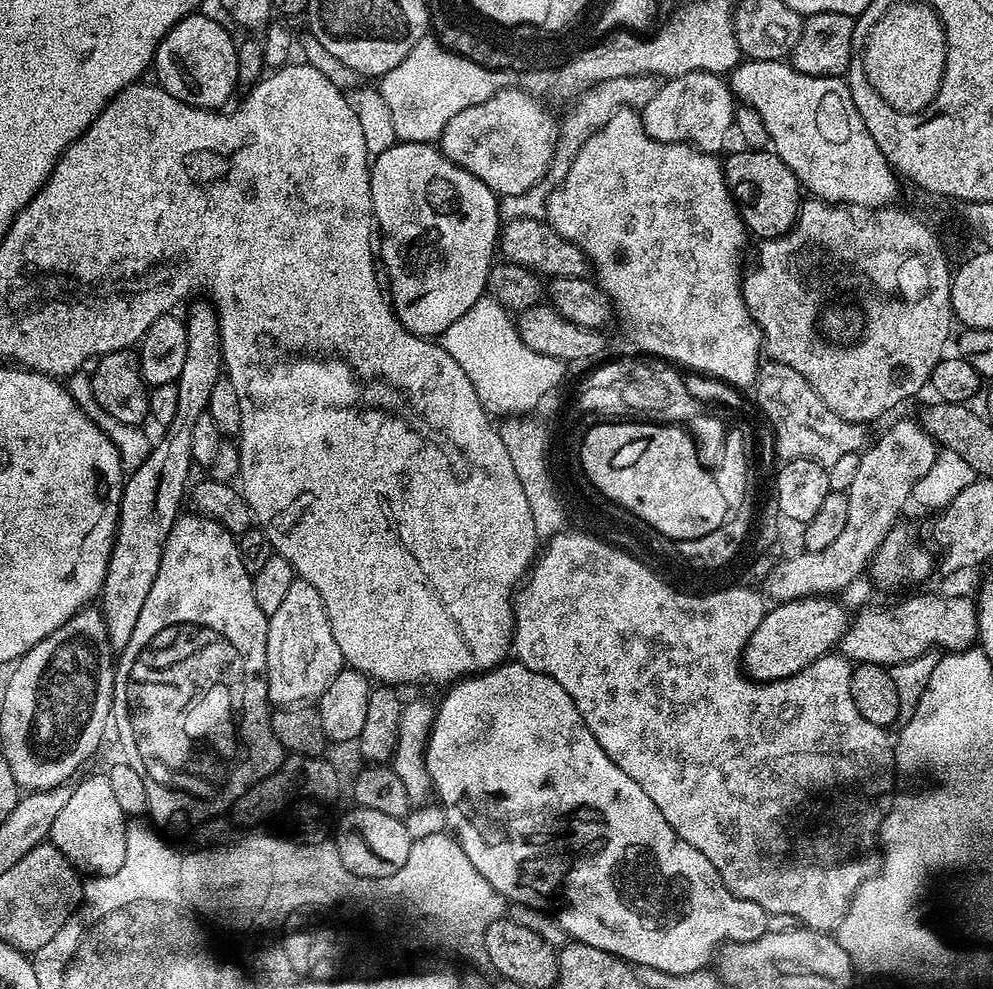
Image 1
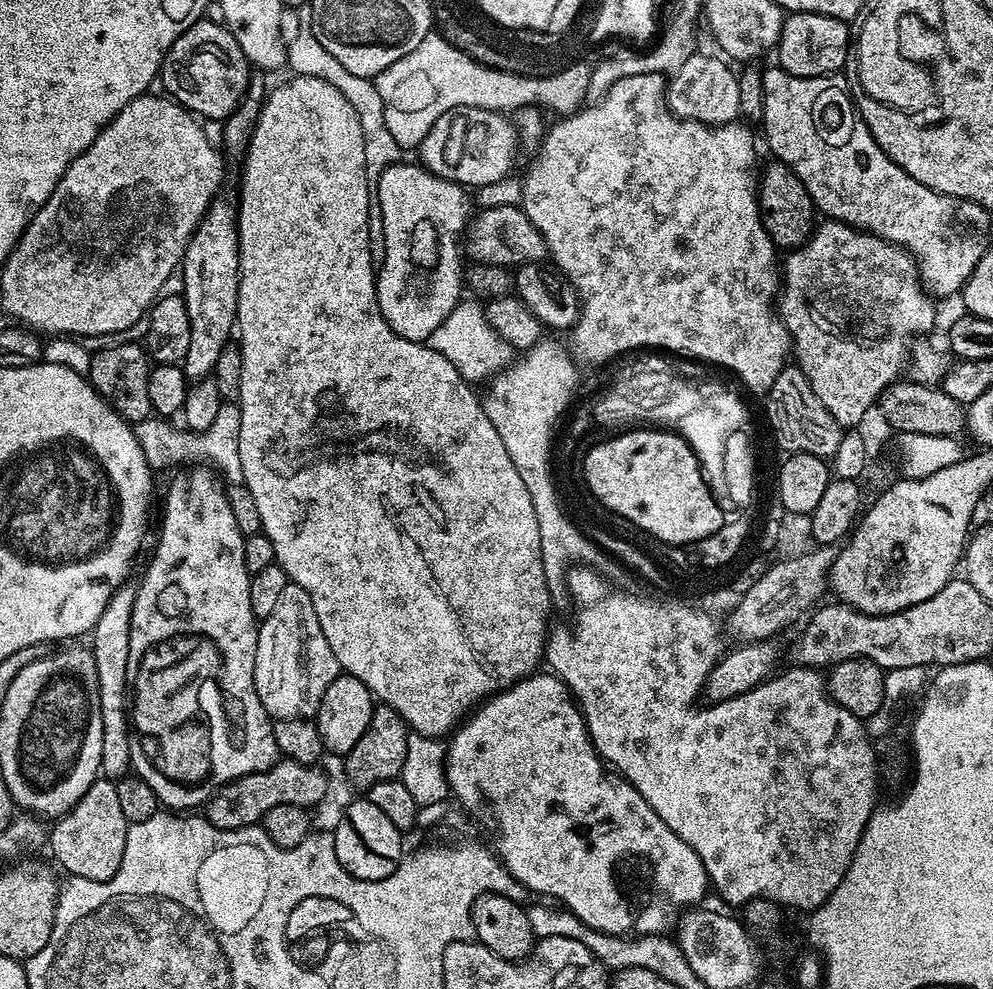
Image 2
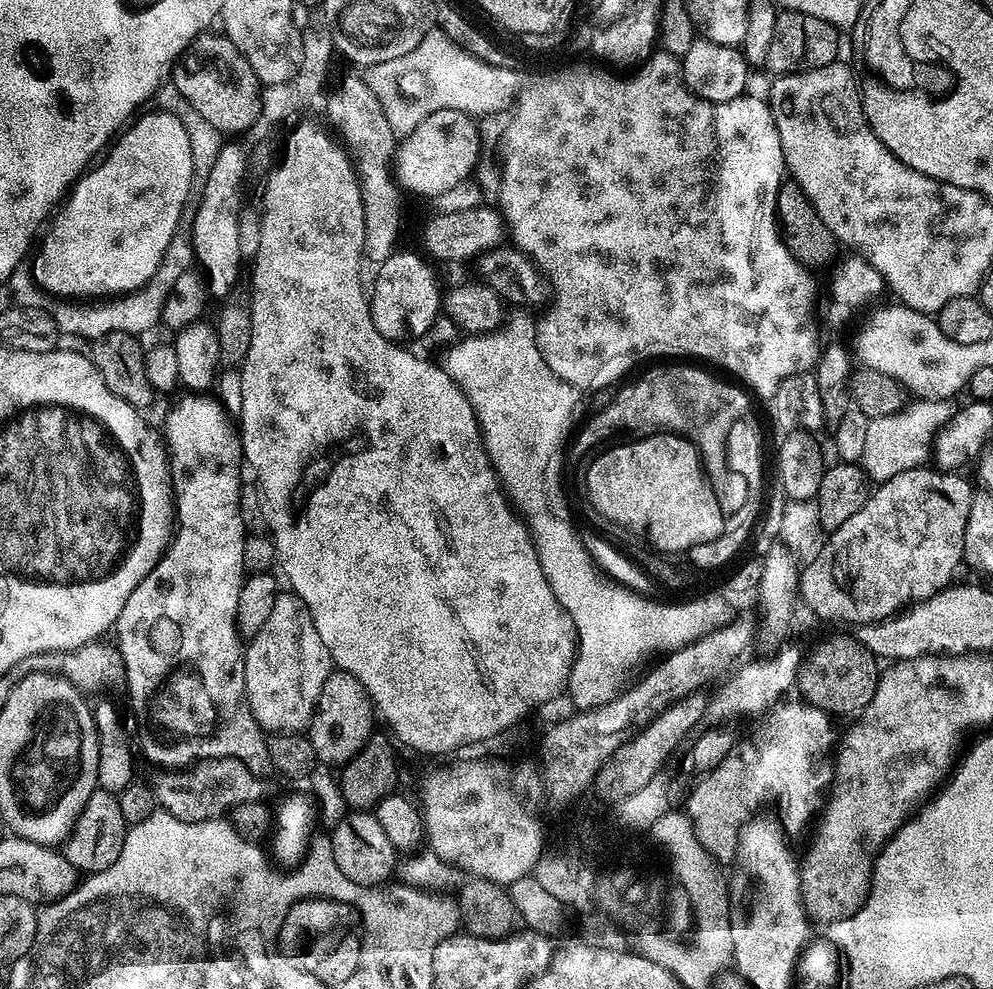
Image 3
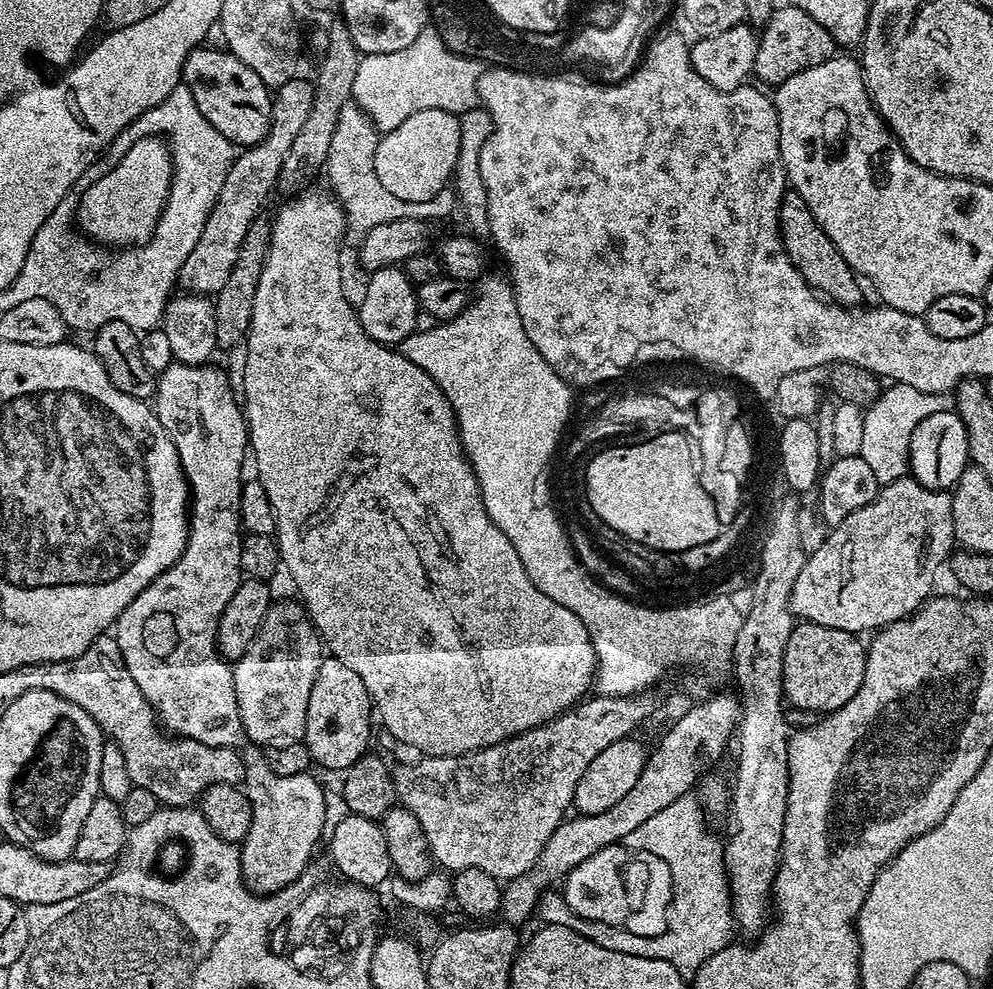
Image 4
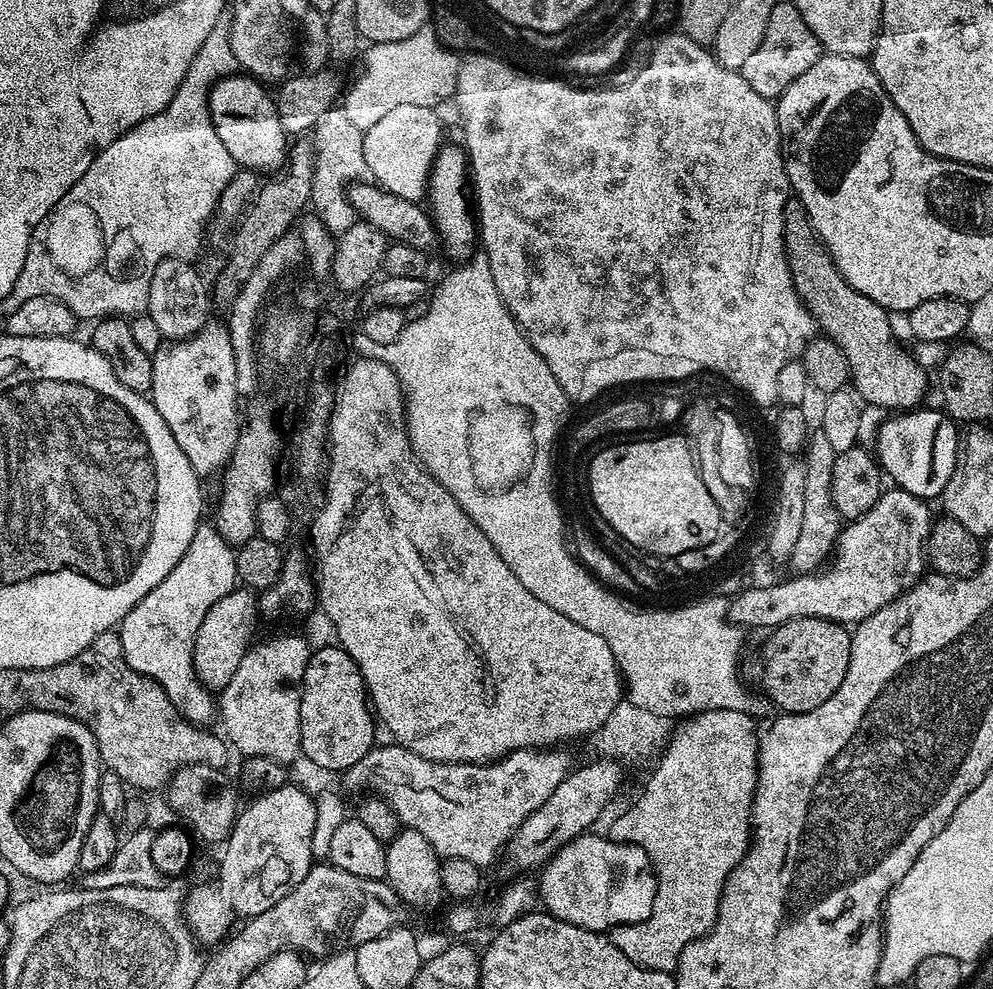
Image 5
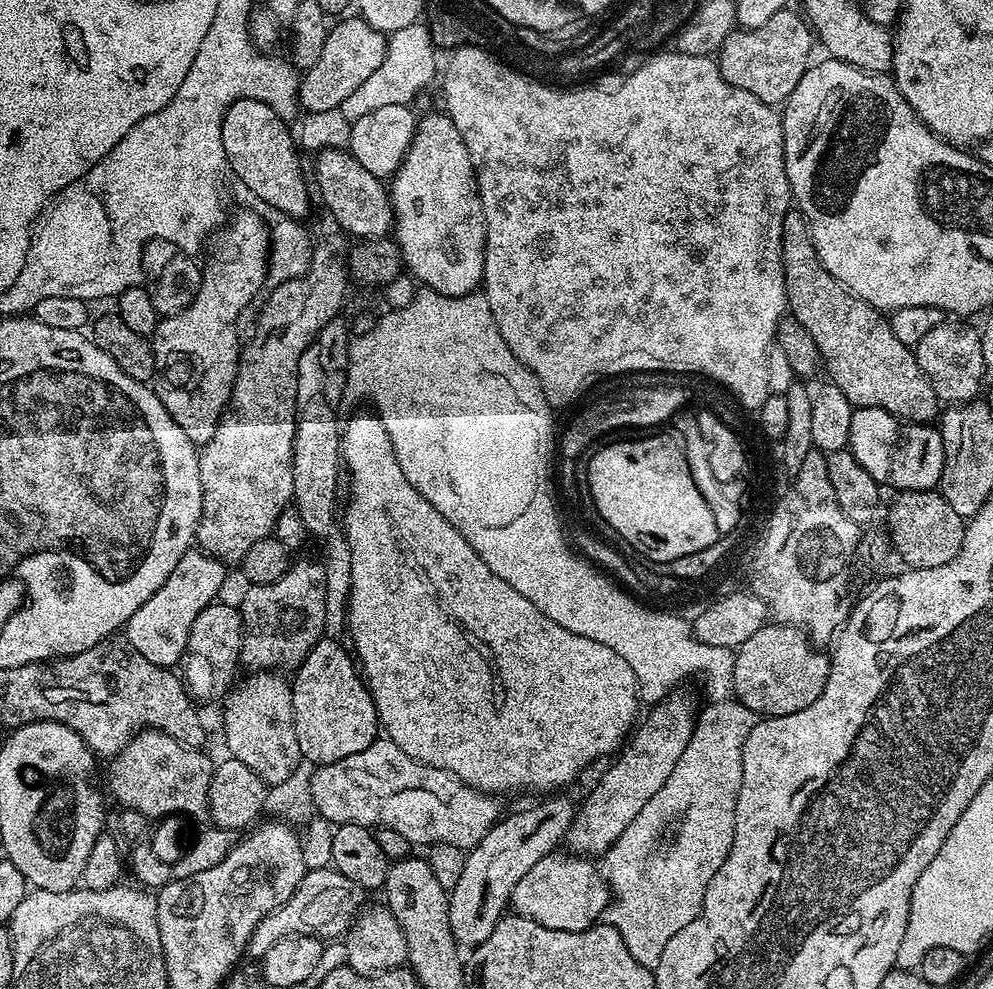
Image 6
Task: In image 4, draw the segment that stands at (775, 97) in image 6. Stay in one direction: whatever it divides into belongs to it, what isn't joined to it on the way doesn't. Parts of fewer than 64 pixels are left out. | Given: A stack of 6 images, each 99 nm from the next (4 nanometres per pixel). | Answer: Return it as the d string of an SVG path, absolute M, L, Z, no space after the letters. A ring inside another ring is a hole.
M791 2L785 3L785 8L780 6L773 11L758 39L760 45L752 70L755 79L761 80L761 85L775 86L786 82L786 78L794 78L794 74L813 68L823 60L830 60L838 52L836 39L828 33L826 26L818 26L806 10L794 7Z

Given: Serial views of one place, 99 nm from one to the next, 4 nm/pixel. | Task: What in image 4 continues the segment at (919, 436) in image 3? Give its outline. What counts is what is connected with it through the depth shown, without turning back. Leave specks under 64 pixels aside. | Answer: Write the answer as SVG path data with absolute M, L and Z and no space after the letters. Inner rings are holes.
M897 383L885 387L877 399L869 404L862 422L862 450L859 456L870 465L870 471L881 486L909 475L908 447L914 426L918 426L918 422L930 414L951 412L953 408L954 400L949 393L914 390L914 386Z

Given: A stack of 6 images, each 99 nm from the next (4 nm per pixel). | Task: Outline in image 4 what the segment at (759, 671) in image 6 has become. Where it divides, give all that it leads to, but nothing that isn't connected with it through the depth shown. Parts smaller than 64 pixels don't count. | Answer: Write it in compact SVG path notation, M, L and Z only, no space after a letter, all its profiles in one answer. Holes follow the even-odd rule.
M800 622L793 627L790 642L786 642L784 661L782 662L782 678L784 679L784 699L789 705L801 708L804 712L827 714L846 706L850 698L858 692L862 678L866 672L866 648L859 635L846 630L834 630L830 626L818 626Z

